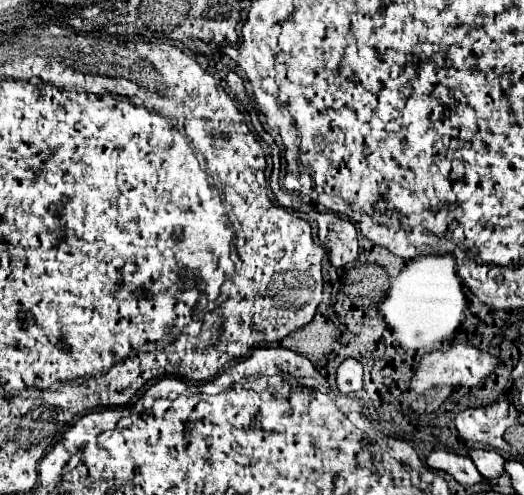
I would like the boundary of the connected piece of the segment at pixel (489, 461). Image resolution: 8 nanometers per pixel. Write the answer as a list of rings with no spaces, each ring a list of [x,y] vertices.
[[[472,449],[470,459],[476,463],[476,469],[486,477],[486,479],[498,479],[504,475],[504,457],[496,451],[488,449]]]

